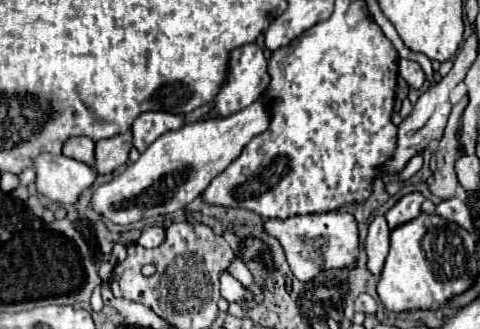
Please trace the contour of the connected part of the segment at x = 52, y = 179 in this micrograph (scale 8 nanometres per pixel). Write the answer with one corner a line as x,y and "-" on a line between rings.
39,154
33,168
37,194
61,204
73,204
79,194
91,188
97,180
97,174
91,166
71,160
63,154

